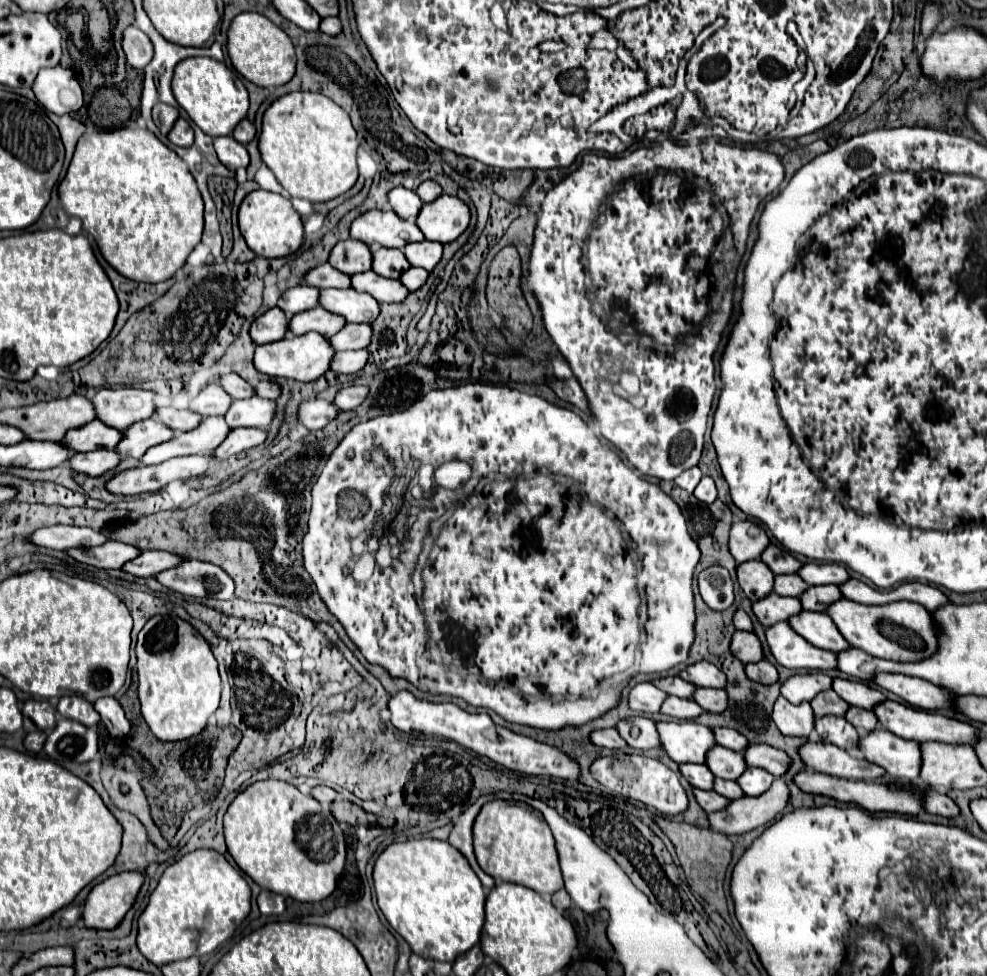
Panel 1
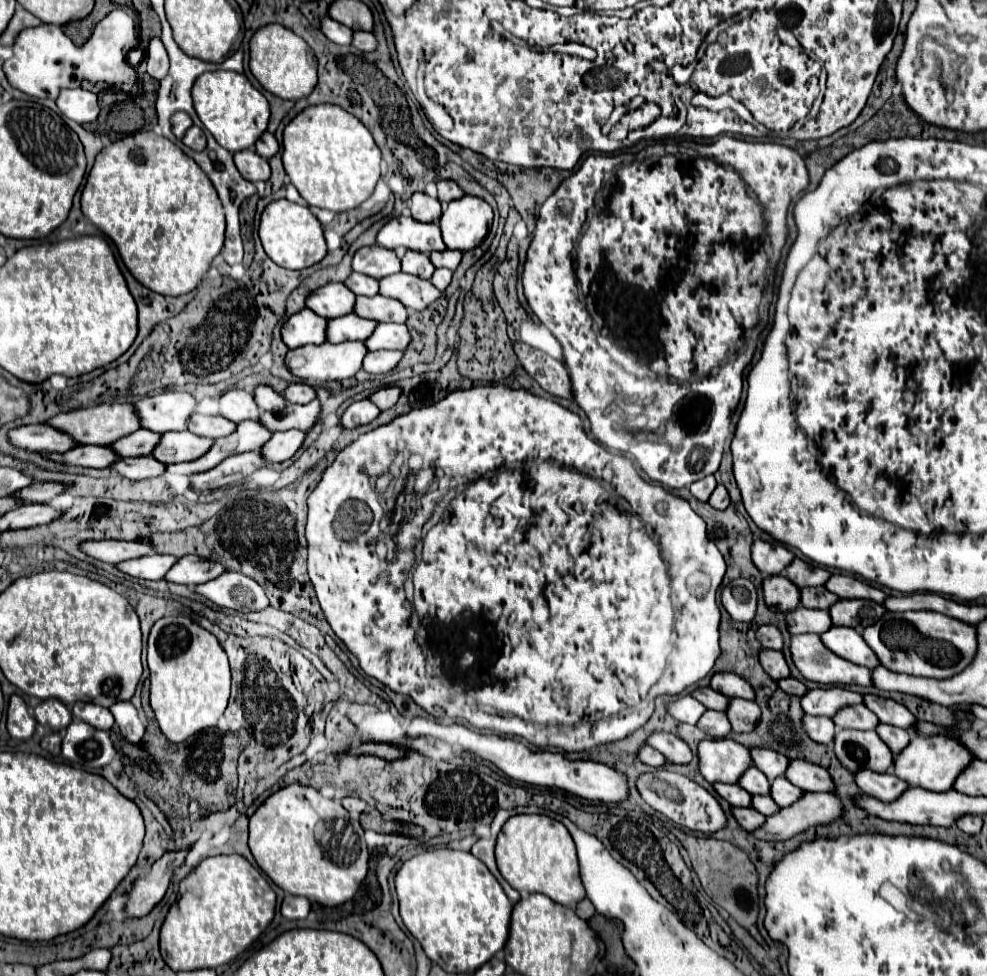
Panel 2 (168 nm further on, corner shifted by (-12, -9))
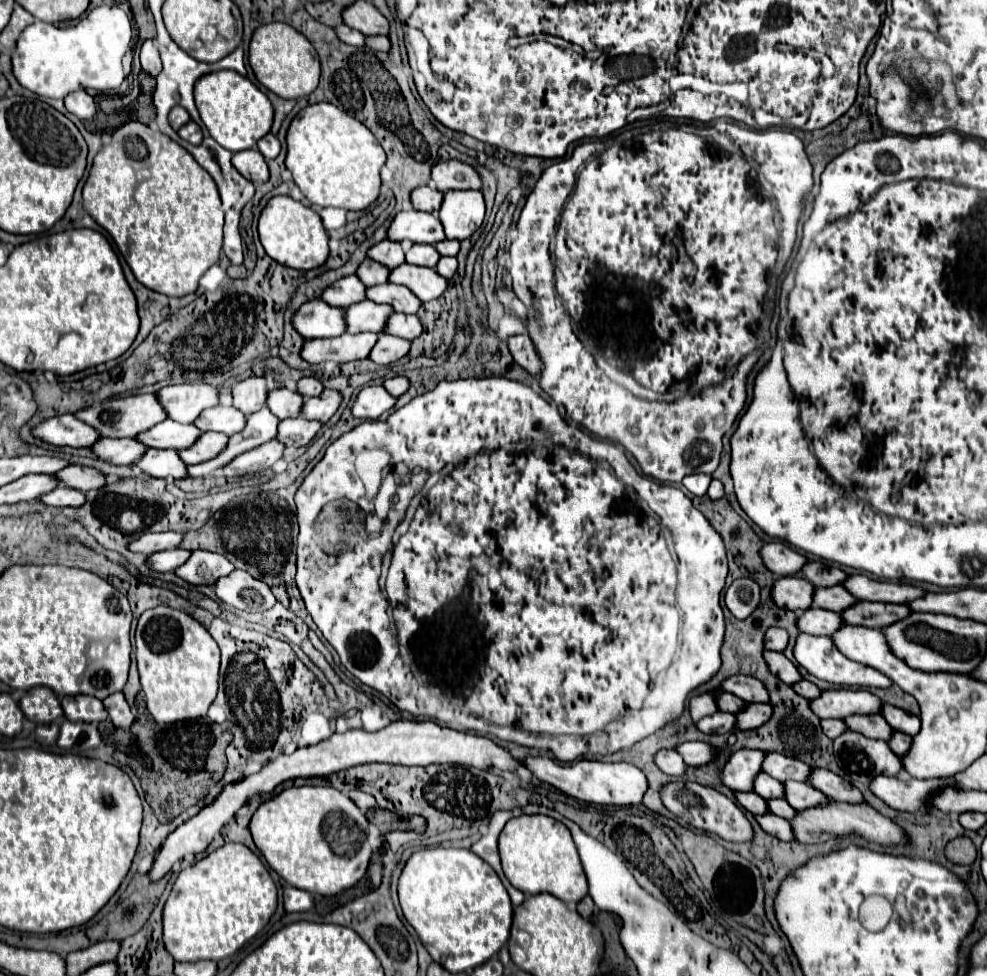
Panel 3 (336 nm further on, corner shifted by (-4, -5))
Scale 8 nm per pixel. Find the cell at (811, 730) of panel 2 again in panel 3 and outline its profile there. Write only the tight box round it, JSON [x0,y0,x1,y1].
[822,719,848,739]

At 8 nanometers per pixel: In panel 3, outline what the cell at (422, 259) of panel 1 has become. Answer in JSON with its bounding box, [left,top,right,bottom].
[436,239,460,255]

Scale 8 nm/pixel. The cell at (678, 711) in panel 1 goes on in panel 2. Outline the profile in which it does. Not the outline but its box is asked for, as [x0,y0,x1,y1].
[696,711,732,739]

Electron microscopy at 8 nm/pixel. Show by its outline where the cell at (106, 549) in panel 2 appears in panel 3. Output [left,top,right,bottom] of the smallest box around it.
[130,531,184,555]

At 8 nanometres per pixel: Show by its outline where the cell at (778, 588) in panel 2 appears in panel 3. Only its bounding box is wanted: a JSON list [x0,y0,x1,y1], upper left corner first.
[772,577,814,613]

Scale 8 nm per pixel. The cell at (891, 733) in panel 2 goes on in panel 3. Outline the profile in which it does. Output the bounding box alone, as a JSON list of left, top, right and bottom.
[888,731,912,757]

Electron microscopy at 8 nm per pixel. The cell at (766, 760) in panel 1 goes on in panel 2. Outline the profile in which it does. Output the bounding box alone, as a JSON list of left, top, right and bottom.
[786,759,834,791]

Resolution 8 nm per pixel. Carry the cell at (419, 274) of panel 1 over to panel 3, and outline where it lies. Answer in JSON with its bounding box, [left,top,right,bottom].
[436,257,458,279]

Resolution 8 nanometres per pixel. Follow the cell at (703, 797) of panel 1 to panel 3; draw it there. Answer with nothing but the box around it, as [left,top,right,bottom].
[756,813,794,841]

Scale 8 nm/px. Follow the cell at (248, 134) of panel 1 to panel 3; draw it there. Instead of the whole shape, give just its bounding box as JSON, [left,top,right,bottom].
[258,133,280,161]

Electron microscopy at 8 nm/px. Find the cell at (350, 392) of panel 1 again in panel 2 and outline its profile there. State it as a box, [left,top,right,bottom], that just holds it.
[368,387,400,411]

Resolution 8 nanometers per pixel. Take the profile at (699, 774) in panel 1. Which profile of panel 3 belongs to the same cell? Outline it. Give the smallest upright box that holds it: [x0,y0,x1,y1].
[736,793,768,815]

